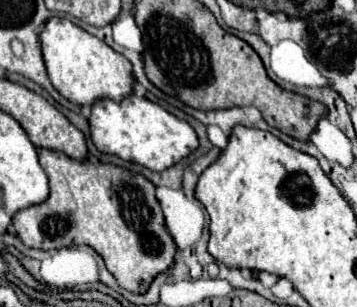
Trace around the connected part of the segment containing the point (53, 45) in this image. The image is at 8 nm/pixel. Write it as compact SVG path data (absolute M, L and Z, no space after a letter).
M52 16L44 30L40 32L40 46L42 46L42 60L48 70L48 78L52 86L72 104L92 104L100 98L120 100L124 94L132 92L132 64L116 50L112 50L100 38L88 34L80 26L72 24L66 18Z

